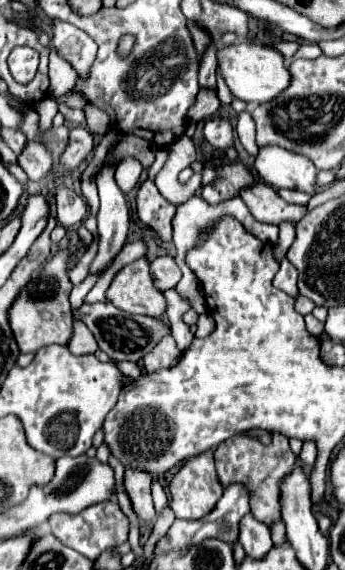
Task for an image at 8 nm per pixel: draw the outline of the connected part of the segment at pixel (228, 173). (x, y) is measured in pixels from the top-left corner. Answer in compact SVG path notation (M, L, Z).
M225 162L219 168L219 178L201 190L201 198L209 204L219 204L239 196L239 192L253 182L253 174L241 162Z

